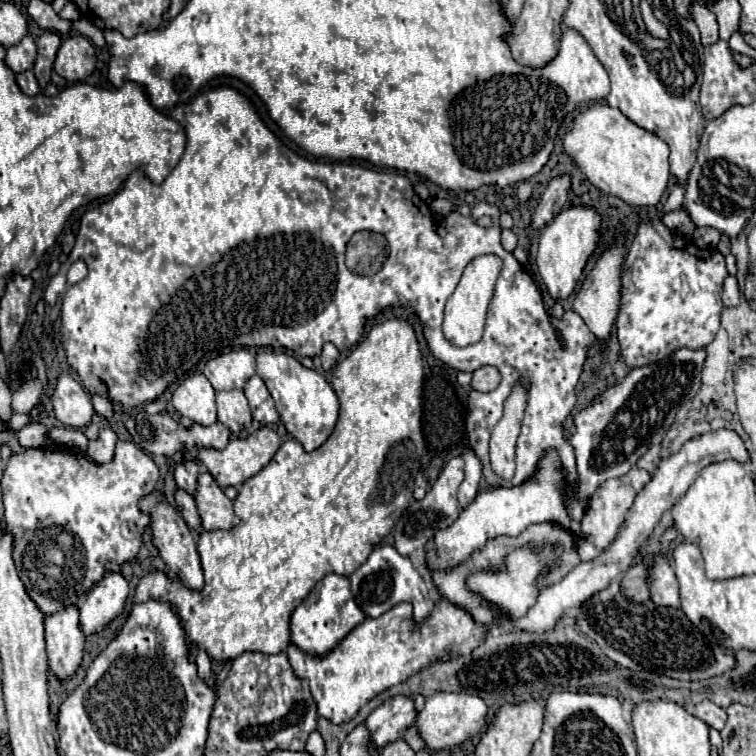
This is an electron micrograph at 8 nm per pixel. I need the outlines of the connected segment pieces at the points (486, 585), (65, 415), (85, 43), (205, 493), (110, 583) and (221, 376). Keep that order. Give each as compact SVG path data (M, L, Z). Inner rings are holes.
M546 547L542 553L534 553L532 549L518 549L514 553L510 553L510 557L506 557L506 571L500 571L496 575L492 573L482 573L482 571L474 571L470 575L470 589L482 593L482 597L486 597L486 601L498 605L502 611L506 611L510 617L522 617L528 613L530 605L534 605L534 597L538 597L538 587L536 587L536 579L540 577L540 573L544 571L546 565L552 565L558 561L560 549L550 549Z
M62 373L58 377L52 403L58 421L62 421L68 427L86 427L94 415L90 395L84 391L80 381L72 379L68 373Z
M70 35L62 41L56 61L54 61L54 71L64 77L70 83L84 81L96 65L96 49L90 43L88 37L84 35Z
M204 471L198 477L198 493L196 493L198 513L202 517L204 531L214 529L232 529L238 525L238 517L232 511L232 501L224 495L214 477Z
M106 573L102 581L90 589L86 603L80 607L80 631L84 635L100 633L124 611L128 593L128 581L120 573Z
M236 349L208 361L204 375L216 391L244 389L246 381L256 373L256 359L248 349Z

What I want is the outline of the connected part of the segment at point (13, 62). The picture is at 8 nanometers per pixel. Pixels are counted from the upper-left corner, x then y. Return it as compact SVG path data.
M30 35L22 37L20 43L16 43L16 45L12 45L12 47L6 47L4 63L6 63L14 73L22 73L22 71L32 69L34 59L36 59L36 43L34 43L34 39L32 39Z

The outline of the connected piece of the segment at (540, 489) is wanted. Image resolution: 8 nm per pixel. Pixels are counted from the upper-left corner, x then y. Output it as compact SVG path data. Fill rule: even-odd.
M548 451L544 455L536 475L524 485L512 489L498 487L498 489L480 491L466 509L460 509L460 517L450 529L436 533L434 547L426 551L426 563L432 569L450 569L462 561L468 561L470 555L482 545L486 545L490 537L518 535L528 525L544 523L544 521L564 527L574 535L574 539L580 537L580 523L570 521L566 513L566 505L562 505L562 467L558 465L558 457L554 451Z

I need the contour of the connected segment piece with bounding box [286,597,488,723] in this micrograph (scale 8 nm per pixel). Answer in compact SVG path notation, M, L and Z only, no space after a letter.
M440 597L434 613L424 623L416 625L412 619L412 605L400 603L378 619L366 617L324 657L304 653L292 643L288 645L286 655L298 677L310 683L318 713L332 723L342 723L352 719L360 707L384 689L402 683L410 673L418 673L430 657L450 657L450 653L466 653L466 649L474 649L486 631L488 627L478 625L464 609L458 609Z

